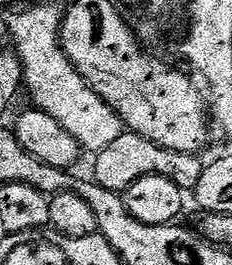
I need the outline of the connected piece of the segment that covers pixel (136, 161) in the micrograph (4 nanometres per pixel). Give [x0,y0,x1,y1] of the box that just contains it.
[91,130,206,194]

